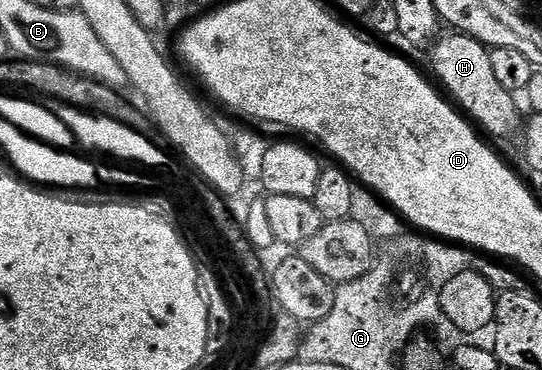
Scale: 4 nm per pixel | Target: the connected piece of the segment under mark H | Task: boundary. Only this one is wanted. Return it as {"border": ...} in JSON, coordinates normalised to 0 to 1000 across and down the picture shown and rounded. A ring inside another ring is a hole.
{"border":[[[814,92],[793,127],[797,181],[812,211],[810,232],[839,270],[847,297],[880,346],[895,343],[908,365],[945,365],[952,351],[954,362],[963,343],[963,322],[959,332],[959,311],[952,303],[954,259],[943,246],[926,241],[911,184],[904,178],[902,130],[863,95],[825,92]]]}

